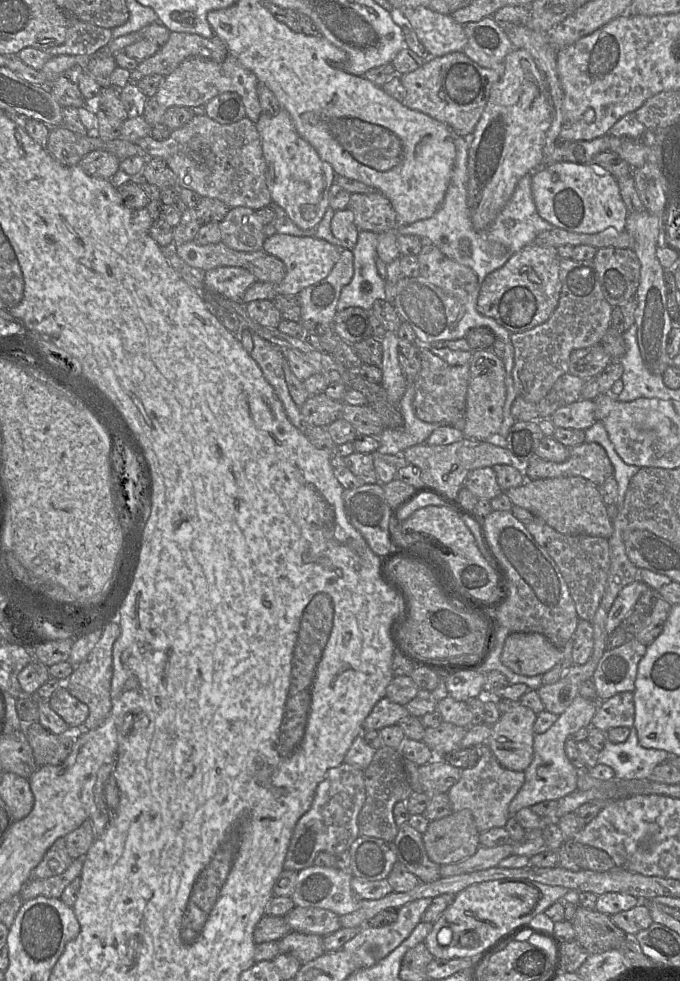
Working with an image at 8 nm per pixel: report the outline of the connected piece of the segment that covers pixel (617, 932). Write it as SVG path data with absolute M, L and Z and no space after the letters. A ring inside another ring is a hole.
M577 907L571 923L575 940L587 954L619 949L627 938L627 934L614 924L611 916L596 910Z

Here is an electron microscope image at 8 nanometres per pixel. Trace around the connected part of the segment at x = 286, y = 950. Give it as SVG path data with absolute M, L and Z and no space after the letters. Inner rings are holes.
M291 931L278 940L278 947L280 953L292 955L301 964L306 964L325 953L323 938L316 934Z

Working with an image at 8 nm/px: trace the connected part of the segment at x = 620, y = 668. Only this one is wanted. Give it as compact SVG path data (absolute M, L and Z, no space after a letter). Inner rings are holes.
M630 637L623 645L604 652L593 675L598 701L607 700L621 692L634 692L638 664L646 649L646 645Z

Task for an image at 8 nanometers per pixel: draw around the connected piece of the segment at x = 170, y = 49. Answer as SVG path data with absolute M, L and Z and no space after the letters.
M171 32L168 41L153 56L141 61L131 72L130 82L159 74L171 74L185 59L202 57L217 63L228 56L228 49L217 36L205 38L197 34Z

